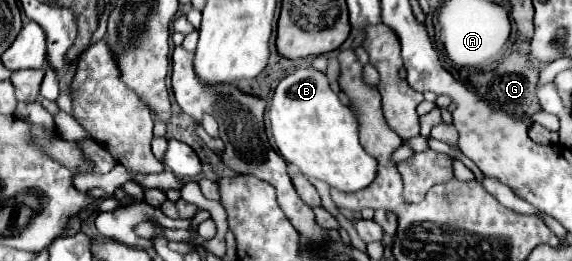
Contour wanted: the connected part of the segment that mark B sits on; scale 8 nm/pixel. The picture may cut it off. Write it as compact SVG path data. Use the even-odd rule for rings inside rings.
M301 68L285 76L269 100L269 118L277 152L307 178L325 180L339 192L357 192L373 182L377 160L359 144L355 112L339 100L323 72Z

